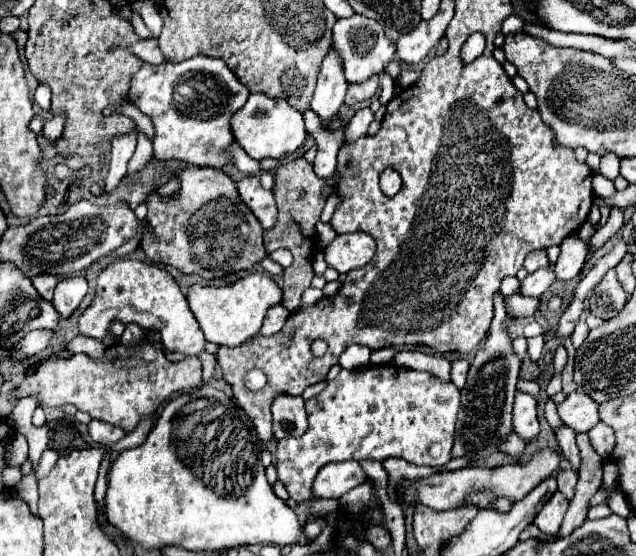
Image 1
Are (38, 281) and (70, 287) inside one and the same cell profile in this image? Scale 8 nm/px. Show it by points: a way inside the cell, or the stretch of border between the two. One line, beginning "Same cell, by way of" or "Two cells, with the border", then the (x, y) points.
Two cells, with the border (52, 301), (54, 298), (54, 291), (57, 287), (59, 278)

